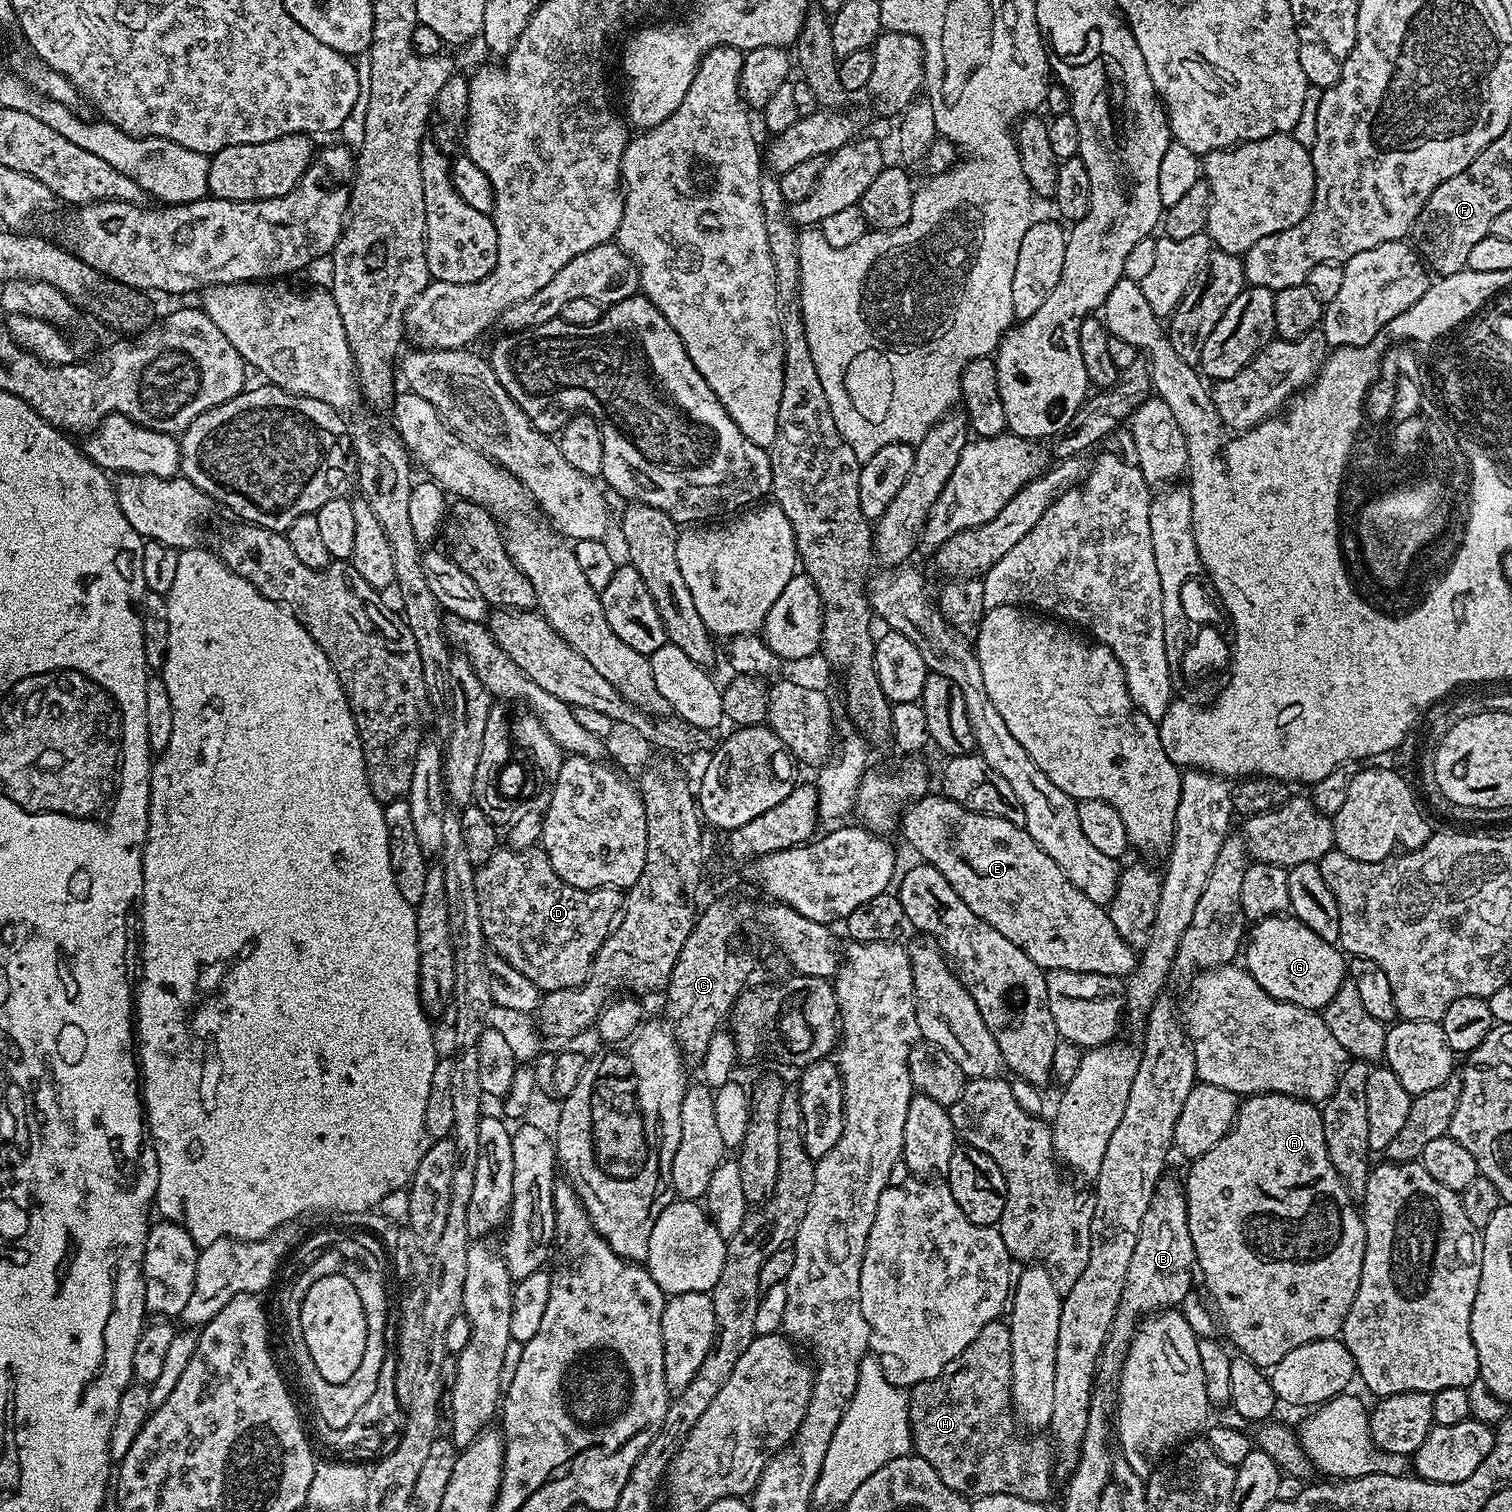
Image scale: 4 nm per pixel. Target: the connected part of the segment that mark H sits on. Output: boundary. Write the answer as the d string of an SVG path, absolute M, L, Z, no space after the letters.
M1003 1319L992 1320L986 1326L982 1326L982 1334L978 1334L978 1338L974 1338L974 1342L970 1342L970 1346L966 1346L966 1350L962 1350L962 1354L958 1354L958 1358L954 1358L942 1370L942 1374L938 1374L938 1378L930 1378L921 1384L912 1385L908 1392L908 1421L912 1427L912 1446L915 1455L922 1457L926 1462L930 1462L930 1466L934 1466L934 1470L938 1474L938 1478L942 1478L942 1482L946 1482L946 1486L950 1486L950 1490L954 1490L958 1494L969 1498L977 1496L989 1496L990 1494L1010 1494L1018 1498L1026 1498L1035 1504L1044 1504L1052 1496L1052 1464L1054 1468L1054 1456L1051 1451L1048 1452L1044 1448L1039 1448L1036 1444L1031 1444L1028 1440L1023 1440L1019 1436L1016 1422L1016 1414L1012 1411L1012 1367L1010 1366L1010 1327Z

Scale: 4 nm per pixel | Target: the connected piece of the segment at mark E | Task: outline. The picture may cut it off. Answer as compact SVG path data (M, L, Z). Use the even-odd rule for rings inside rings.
M929 794L903 809L903 832L917 857L934 866L982 922L1010 938L1039 968L1117 978L1127 978L1136 969L1137 953L1110 922L1107 907L1090 902L1030 838L1027 828L966 810L943 794Z

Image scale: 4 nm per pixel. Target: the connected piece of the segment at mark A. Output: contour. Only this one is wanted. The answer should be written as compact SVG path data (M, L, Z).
M1263 1092L1261 1096L1250 1096L1239 1101L1236 1119L1229 1130L1206 1154L1195 1157L1188 1168L1188 1180L1183 1181L1185 1200L1188 1202L1188 1222L1190 1238L1193 1240L1195 1267L1204 1275L1204 1284L1216 1303L1216 1312L1224 1323L1224 1328L1232 1338L1231 1347L1239 1355L1254 1362L1259 1368L1271 1370L1290 1350L1320 1339L1330 1339L1341 1335L1346 1314L1354 1306L1354 1294L1362 1278L1362 1262L1366 1250L1366 1230L1364 1217L1357 1201L1349 1194L1348 1187L1338 1178L1330 1154L1326 1154L1326 1134L1322 1122L1322 1111L1311 1100L1299 1100L1286 1094Z

